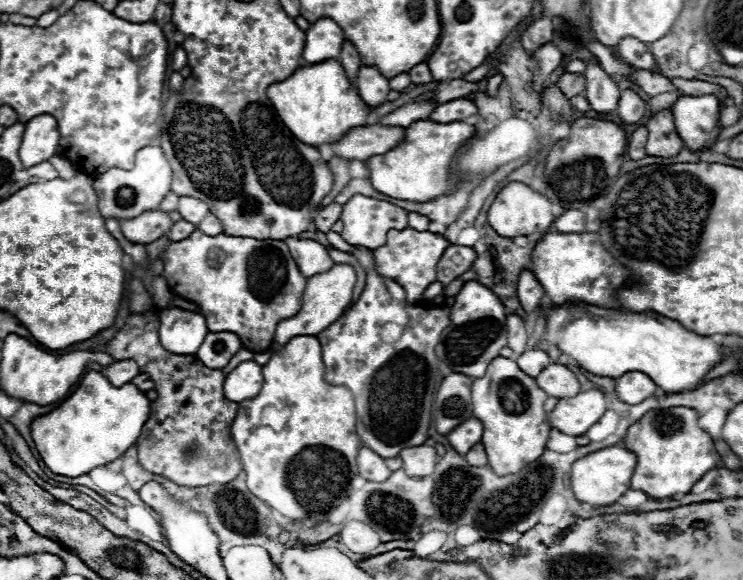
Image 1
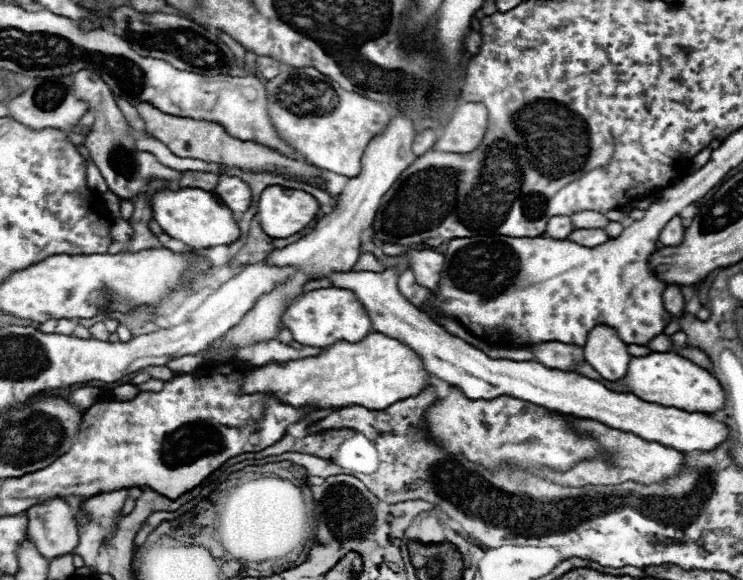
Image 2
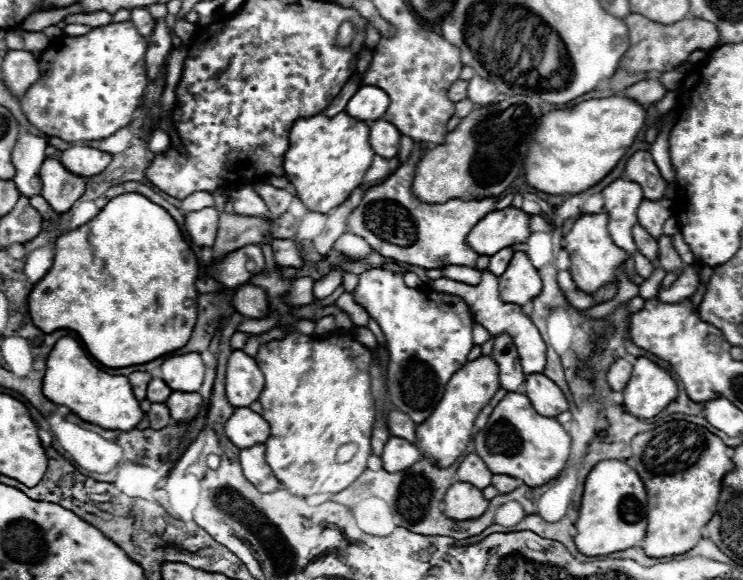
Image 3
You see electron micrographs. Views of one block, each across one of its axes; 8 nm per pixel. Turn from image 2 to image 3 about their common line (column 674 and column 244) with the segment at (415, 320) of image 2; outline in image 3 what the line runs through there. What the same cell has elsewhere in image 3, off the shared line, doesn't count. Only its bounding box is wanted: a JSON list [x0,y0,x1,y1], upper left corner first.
[226,408,270,450]

